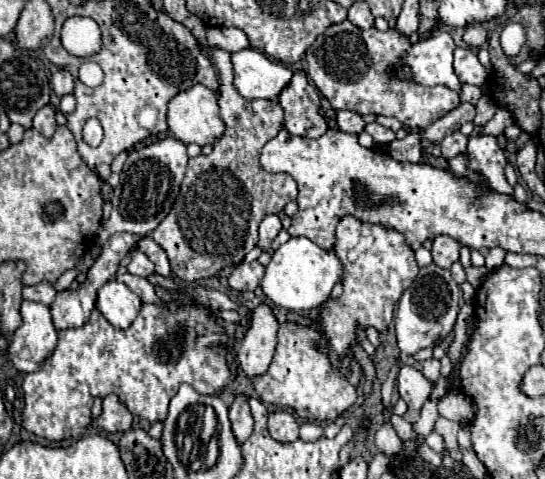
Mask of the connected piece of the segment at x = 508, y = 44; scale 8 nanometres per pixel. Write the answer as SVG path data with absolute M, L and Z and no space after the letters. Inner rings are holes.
M518 23L507 24L500 35L501 47L508 57L519 53L525 39L525 29Z

